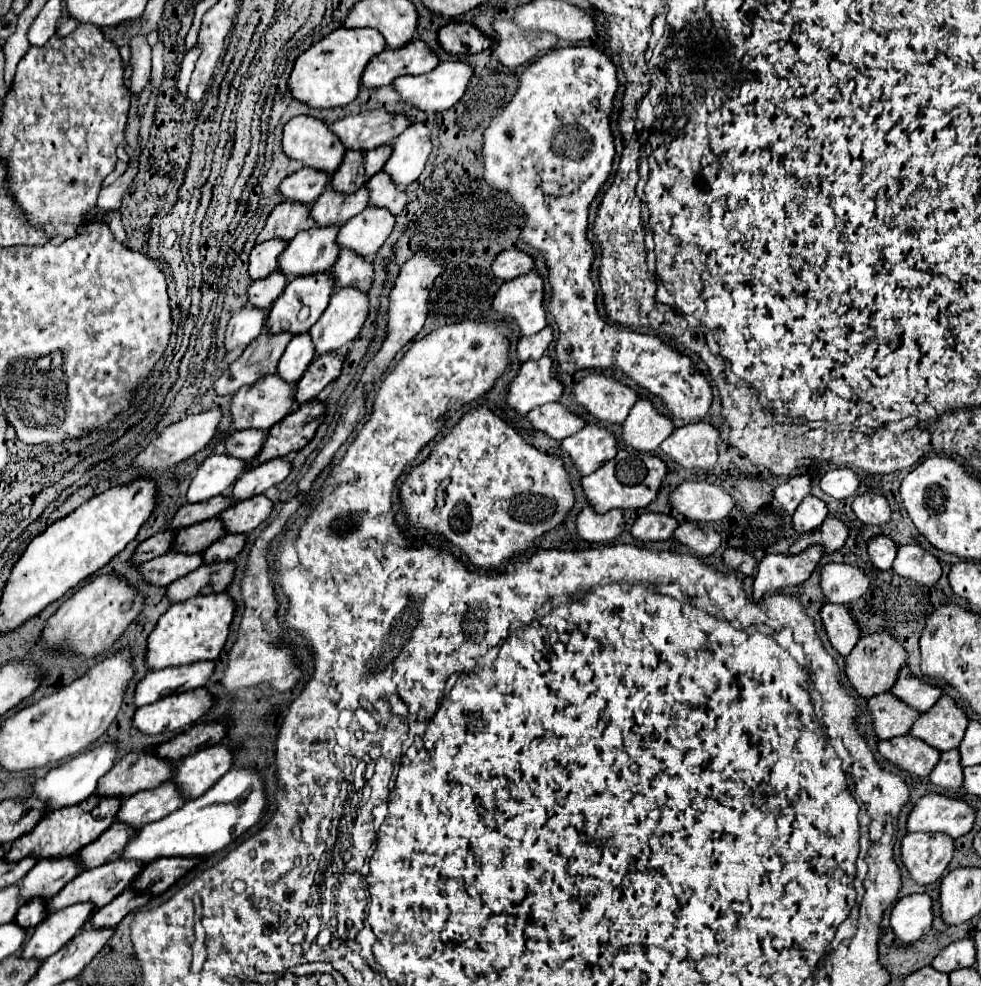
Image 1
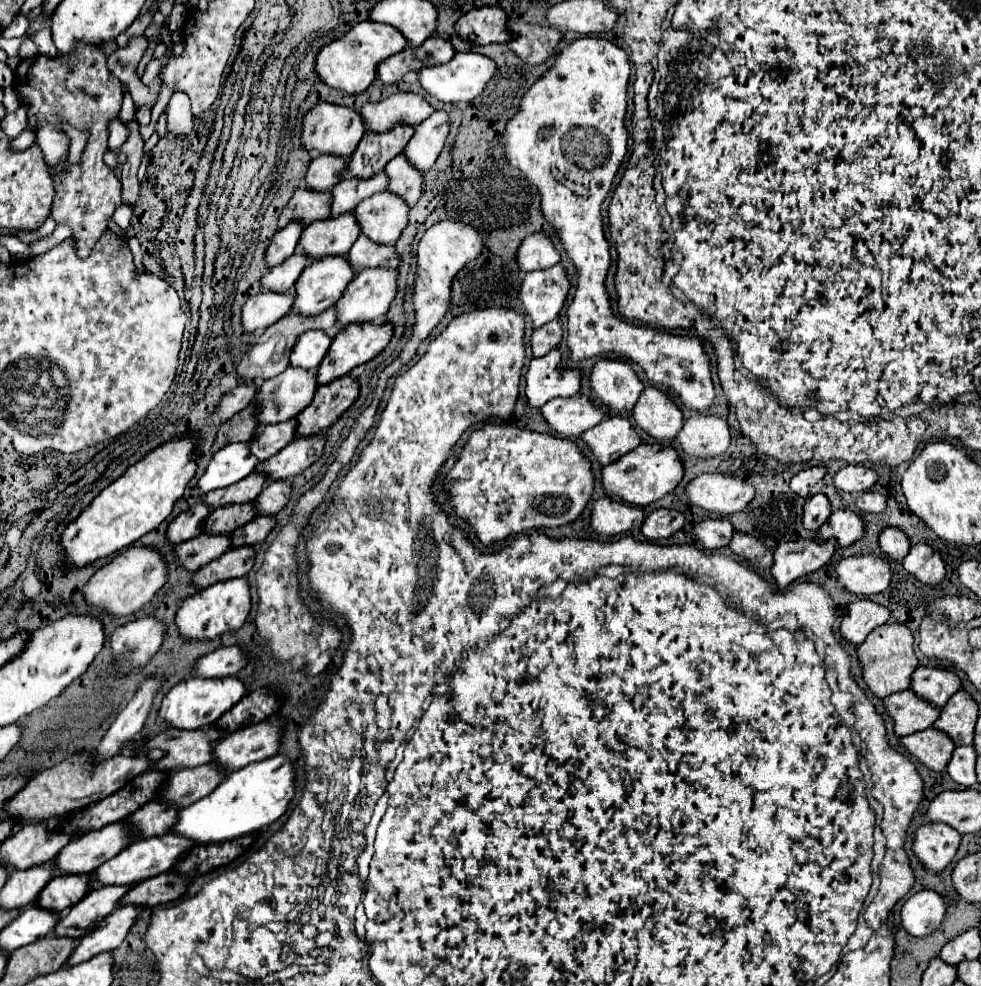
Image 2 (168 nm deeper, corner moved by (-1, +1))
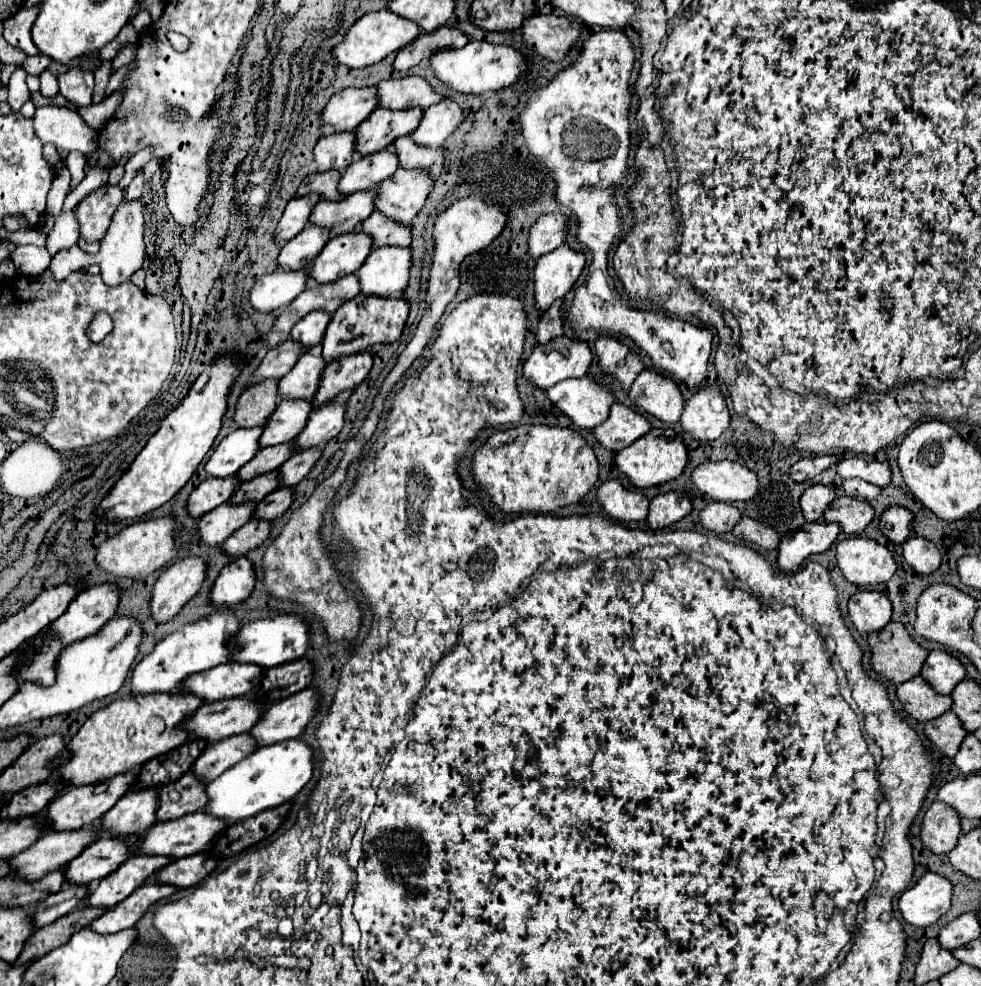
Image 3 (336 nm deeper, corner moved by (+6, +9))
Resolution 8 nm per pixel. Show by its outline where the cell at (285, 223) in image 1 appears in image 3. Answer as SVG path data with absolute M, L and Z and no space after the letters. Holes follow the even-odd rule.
M325 171L325 173L313 173L309 177L305 177L305 183L301 185L307 185L307 191L305 193L317 193L321 197L321 201L337 201L341 199L341 195L337 193L337 177L341 177L339 171Z

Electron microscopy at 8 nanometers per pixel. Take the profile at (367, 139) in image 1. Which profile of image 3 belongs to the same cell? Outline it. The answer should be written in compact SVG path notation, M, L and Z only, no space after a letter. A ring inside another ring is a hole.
M405 77L381 81L377 87L377 105L383 109L427 109L441 99L443 95L435 93L423 77Z

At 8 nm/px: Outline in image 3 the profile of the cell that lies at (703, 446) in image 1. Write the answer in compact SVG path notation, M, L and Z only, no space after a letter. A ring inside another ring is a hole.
M717 387L697 391L683 409L681 427L697 441L713 441L729 427L727 403Z

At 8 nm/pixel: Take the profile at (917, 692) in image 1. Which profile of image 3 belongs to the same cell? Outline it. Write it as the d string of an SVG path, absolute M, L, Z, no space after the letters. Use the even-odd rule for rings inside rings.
M931 651L923 663L921 677L939 693L949 695L959 681L965 679L965 669L959 659L945 651Z

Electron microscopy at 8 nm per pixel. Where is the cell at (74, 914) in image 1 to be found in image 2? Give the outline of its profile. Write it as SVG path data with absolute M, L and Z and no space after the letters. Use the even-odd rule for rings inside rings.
M126 885L92 889L80 903L70 907L70 911L60 917L58 925L54 927L54 933L58 937L84 937L120 905L120 899L128 891L130 887Z

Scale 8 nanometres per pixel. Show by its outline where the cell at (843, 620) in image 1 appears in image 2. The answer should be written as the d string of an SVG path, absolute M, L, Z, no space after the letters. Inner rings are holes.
M860 599L848 605L848 615L842 621L840 633L844 639L848 639L852 645L862 645L866 635L884 625L890 619L890 611L870 599Z

